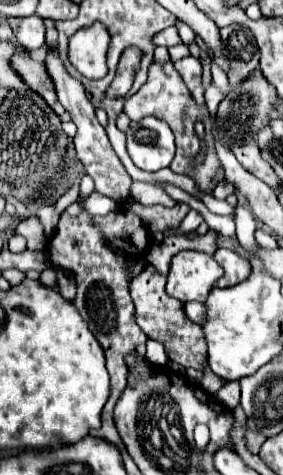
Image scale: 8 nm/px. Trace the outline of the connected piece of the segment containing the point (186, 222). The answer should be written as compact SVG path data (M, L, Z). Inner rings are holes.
M191 209L181 224L174 229L168 230L164 236L180 235L180 233L188 233L195 231L204 221L203 217L196 211Z

